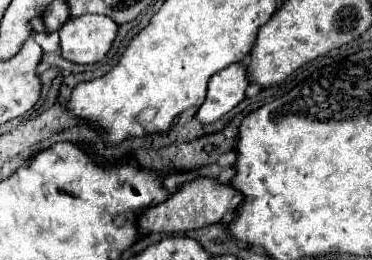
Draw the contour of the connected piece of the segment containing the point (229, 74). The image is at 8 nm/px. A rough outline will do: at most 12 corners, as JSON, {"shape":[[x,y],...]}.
{"shape":[[232,63],[208,83],[196,111],[202,125],[218,121],[244,99],[244,63]]}

